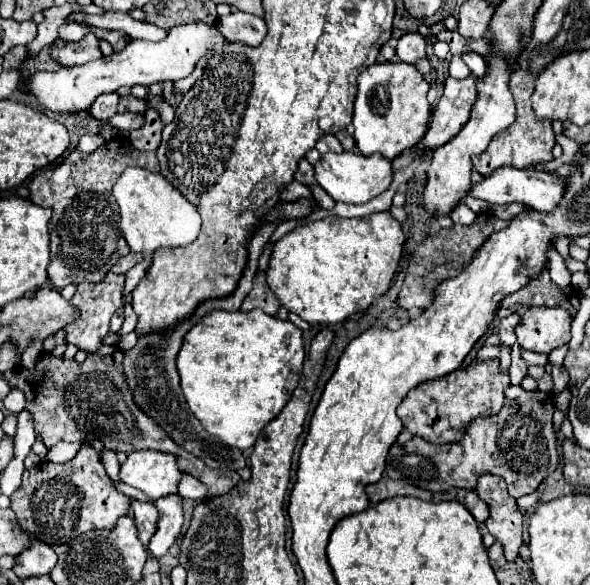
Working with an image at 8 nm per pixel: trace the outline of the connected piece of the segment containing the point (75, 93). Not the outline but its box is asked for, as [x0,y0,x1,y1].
[23,22,225,114]

